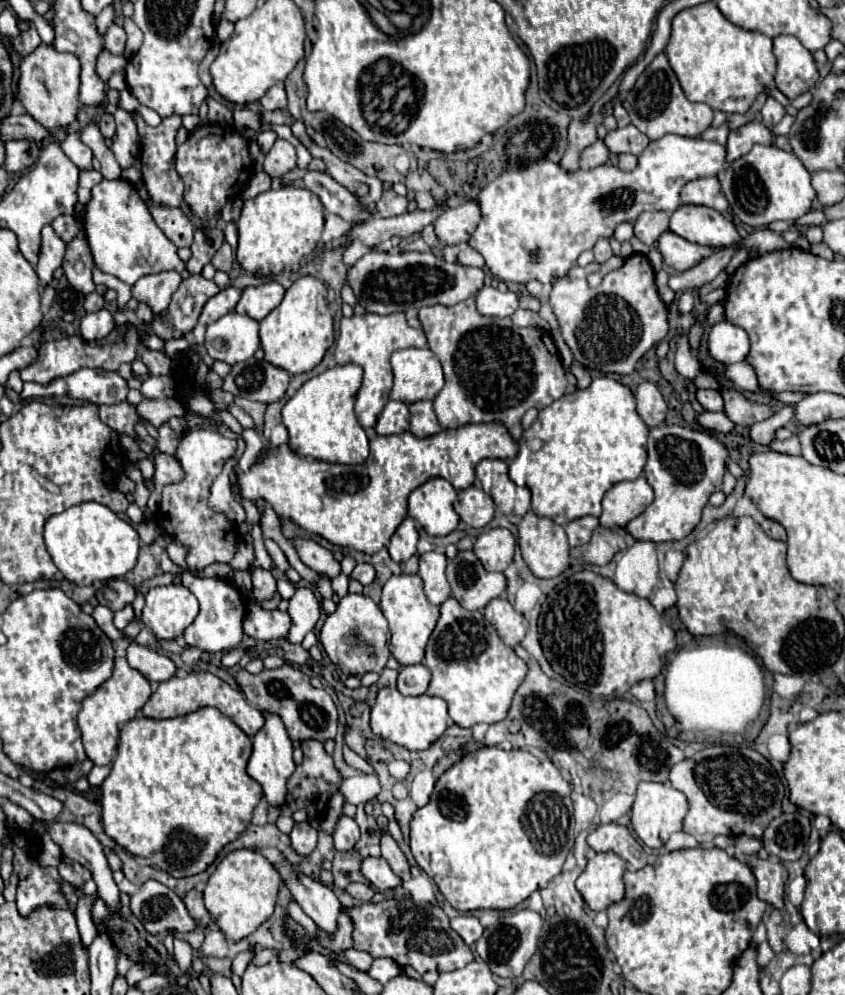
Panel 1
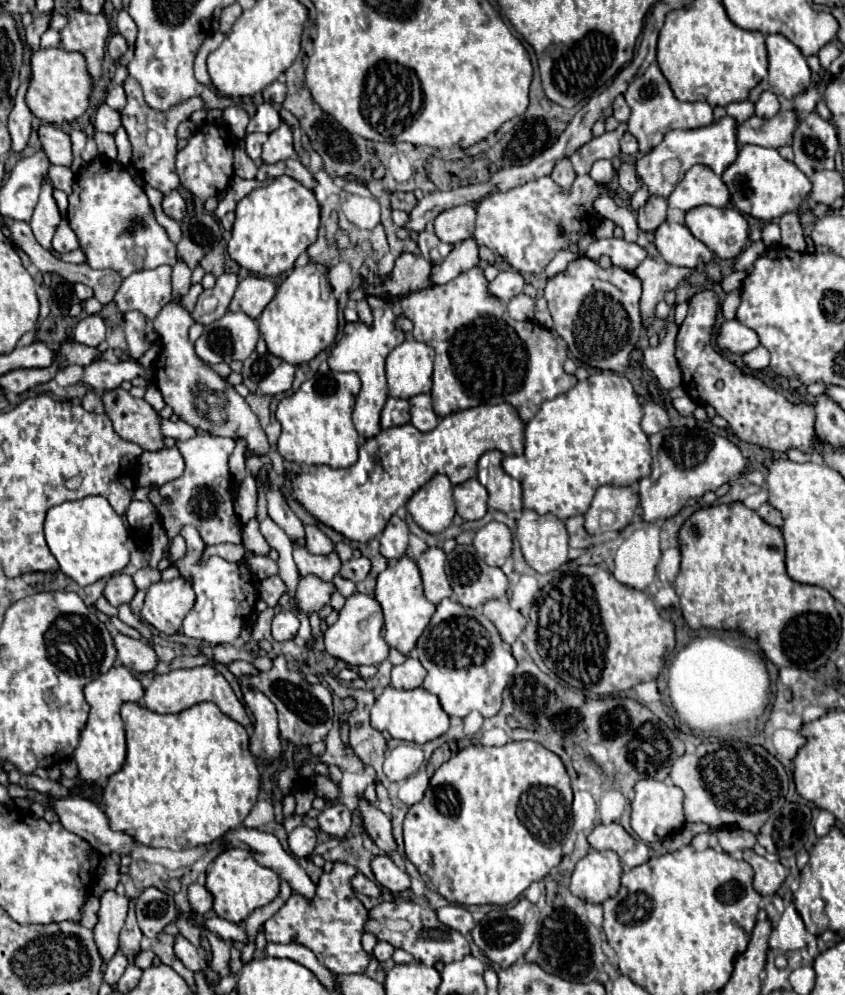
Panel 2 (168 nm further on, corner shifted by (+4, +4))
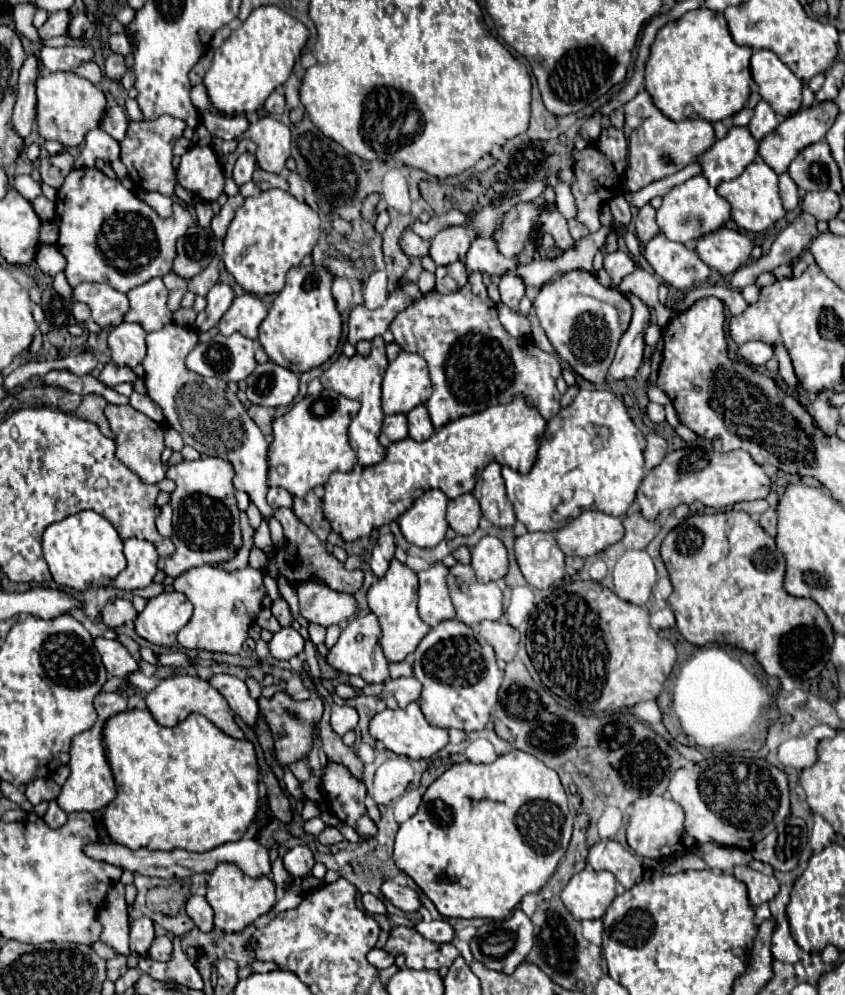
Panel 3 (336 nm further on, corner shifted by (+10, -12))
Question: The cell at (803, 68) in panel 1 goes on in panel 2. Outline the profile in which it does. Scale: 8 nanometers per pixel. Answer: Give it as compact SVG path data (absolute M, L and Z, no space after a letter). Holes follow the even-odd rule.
M782 34L766 36L768 48L768 80L772 92L784 98L802 94L812 84L812 72L806 64L806 56Z

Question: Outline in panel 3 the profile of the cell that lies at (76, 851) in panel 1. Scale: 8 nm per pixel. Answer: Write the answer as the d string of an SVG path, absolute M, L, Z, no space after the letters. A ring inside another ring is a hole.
M52 800L50 802L50 808L48 808L48 812L46 812L46 816L44 816L44 822L50 826L50 828L60 828L60 826L64 826L66 824L66 812Z

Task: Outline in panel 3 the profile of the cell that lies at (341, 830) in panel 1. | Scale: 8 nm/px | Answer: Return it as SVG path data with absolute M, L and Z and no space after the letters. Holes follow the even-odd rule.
M328 826L320 836L318 836L318 840L322 842L322 844L326 844L326 846L332 846L332 844L338 844L338 842L342 842L344 840L344 836L340 834L340 830L338 828L334 828L334 826Z

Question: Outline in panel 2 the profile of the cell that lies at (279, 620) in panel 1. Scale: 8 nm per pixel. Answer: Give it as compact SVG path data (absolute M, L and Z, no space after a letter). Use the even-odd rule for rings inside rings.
M282 610L272 620L272 636L274 636L274 640L280 640L280 642L292 640L298 632L298 626L300 626L300 622L298 622L296 614Z

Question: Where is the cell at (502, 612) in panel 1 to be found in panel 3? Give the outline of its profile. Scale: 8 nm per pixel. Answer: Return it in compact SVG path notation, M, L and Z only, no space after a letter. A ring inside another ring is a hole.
M484 620L484 622L480 622L478 628L480 628L480 636L494 648L498 660L510 662L516 656L520 632L516 628L512 628L508 622Z

